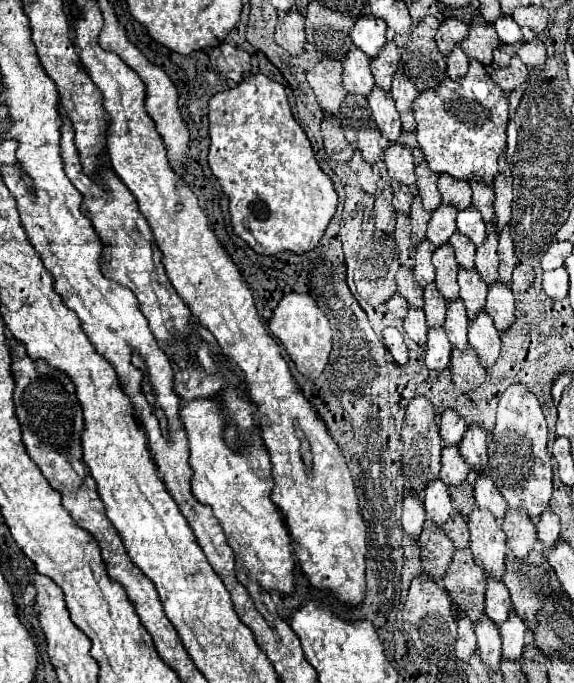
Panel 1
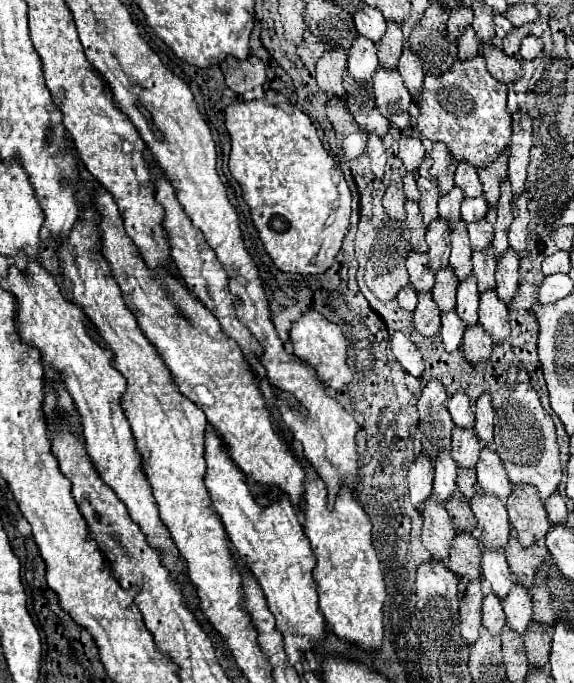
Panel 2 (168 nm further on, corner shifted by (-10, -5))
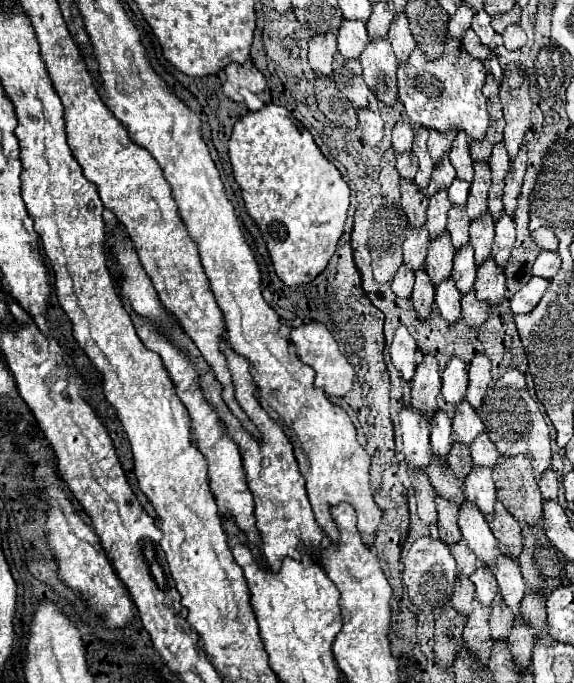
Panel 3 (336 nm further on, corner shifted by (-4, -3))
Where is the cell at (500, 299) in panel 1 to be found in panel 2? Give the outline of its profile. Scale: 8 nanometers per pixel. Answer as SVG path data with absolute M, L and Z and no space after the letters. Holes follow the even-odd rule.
M508 248L496 266L498 298L502 298L506 304L512 302L518 288L518 260L518 254L512 248Z

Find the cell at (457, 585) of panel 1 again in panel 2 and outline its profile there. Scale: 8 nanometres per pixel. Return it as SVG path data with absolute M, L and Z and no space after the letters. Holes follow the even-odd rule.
M456 532L448 556L448 568L452 568L454 574L458 574L462 580L468 578L480 578L480 546L478 542L466 534L466 532Z

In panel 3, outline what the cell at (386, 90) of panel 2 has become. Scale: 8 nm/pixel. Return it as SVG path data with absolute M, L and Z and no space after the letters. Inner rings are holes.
M388 38L370 40L360 56L360 64L364 70L364 82L370 92L384 102L386 106L394 106L398 102L398 86L396 86L396 70L398 62L390 48Z

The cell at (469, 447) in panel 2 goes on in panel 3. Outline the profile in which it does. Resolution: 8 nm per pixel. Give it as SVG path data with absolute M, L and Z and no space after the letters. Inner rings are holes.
M466 400L460 402L456 406L456 414L454 414L454 420L452 420L454 440L470 446L482 432L484 432L484 426L482 426L482 420L478 418L478 414L474 412L474 408Z

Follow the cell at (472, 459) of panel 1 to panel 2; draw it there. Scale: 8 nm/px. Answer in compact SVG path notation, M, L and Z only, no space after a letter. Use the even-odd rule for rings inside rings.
M484 392L476 402L474 402L474 412L476 412L476 434L484 442L484 446L492 444L494 436L494 410L490 404L490 394Z

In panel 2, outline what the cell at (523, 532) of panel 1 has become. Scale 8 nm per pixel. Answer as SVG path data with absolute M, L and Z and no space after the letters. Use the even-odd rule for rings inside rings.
M512 484L512 492L508 496L506 508L508 508L510 524L516 528L518 538L524 546L532 546L546 536L550 522L544 504L538 496L538 490L534 486Z

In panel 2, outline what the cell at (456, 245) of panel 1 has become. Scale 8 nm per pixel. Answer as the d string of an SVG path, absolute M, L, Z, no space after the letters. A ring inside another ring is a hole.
M488 206L488 212L480 222L468 224L468 234L470 234L470 242L474 250L484 250L484 246L492 242L494 222L496 222L496 206Z

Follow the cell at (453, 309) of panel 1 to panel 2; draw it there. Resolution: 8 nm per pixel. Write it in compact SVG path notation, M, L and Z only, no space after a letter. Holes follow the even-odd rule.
M470 274L468 278L460 280L456 292L456 312L466 324L478 322L478 300L480 300L480 292L476 288L476 276Z

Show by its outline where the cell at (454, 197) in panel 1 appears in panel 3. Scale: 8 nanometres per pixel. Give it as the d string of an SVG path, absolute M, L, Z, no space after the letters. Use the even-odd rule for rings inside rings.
M458 132L452 150L450 150L450 162L454 166L454 170L458 172L458 178L464 182L470 182L474 176L474 168L472 168L472 158L470 158L470 140L464 132Z

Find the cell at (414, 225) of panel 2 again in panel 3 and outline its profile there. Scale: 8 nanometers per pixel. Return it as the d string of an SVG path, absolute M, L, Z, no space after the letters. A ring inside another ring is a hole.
M410 180L400 182L400 192L402 192L402 208L410 220L412 228L420 228L426 222L426 208L428 208L428 198L418 192L416 184Z

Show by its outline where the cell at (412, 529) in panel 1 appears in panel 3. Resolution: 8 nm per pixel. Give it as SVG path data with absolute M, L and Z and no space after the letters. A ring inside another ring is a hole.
M402 406L400 428L404 440L404 458L410 470L426 470L432 458L430 452L430 428L426 418L412 406Z

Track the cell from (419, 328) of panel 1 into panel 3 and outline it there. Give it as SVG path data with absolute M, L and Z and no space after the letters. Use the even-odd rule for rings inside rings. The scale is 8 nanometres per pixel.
M424 270L416 272L412 304L414 304L414 310L418 312L418 318L430 318L434 308L434 286L430 284L428 274Z

